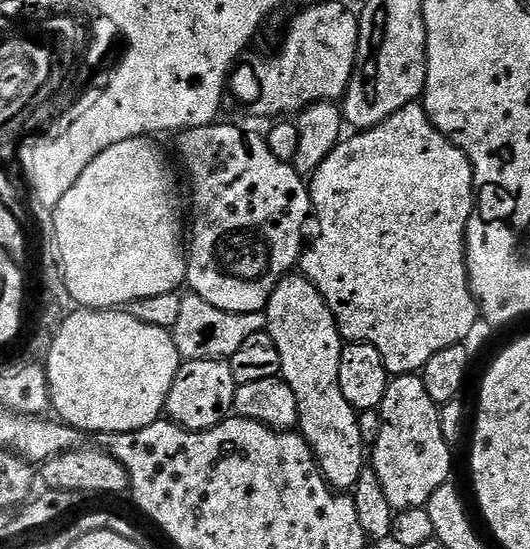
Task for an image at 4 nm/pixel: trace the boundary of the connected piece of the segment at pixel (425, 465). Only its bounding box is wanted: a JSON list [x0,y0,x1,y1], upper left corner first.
[369,374,453,512]

